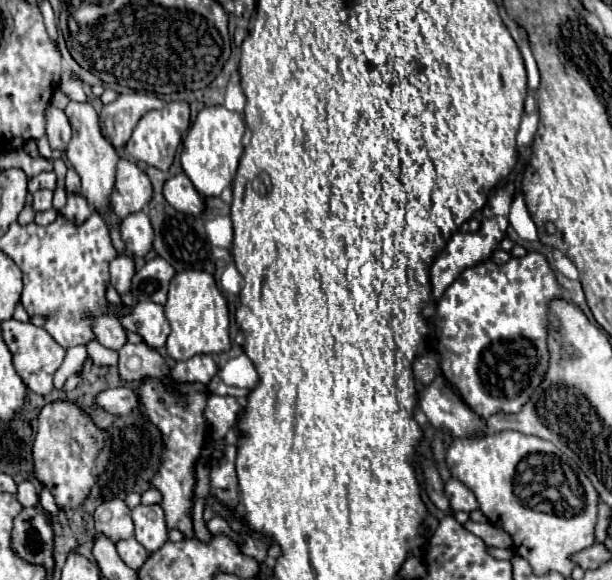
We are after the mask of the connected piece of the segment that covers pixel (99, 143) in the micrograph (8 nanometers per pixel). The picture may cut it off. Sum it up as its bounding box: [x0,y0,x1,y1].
[64,101,118,213]

